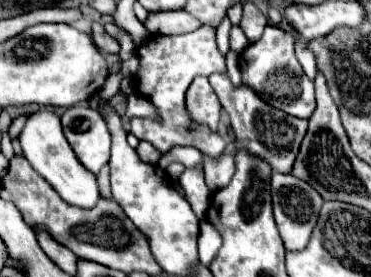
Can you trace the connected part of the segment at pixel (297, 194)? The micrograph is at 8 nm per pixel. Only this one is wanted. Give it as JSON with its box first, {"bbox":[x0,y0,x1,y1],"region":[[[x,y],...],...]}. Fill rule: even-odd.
{"bbox":[271,173,323,251],"region":[[[273,173],[271,177],[271,195],[273,195],[273,213],[277,221],[277,229],[281,233],[281,239],[285,243],[285,249],[289,251],[299,251],[301,247],[307,245],[309,235],[317,223],[323,197],[305,181],[293,177],[293,175],[283,175],[283,173]]]}

